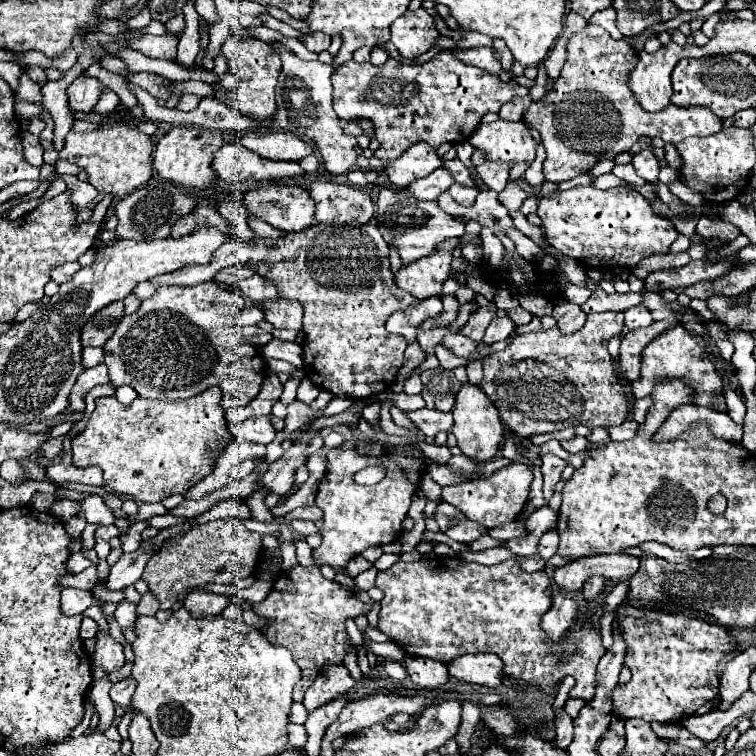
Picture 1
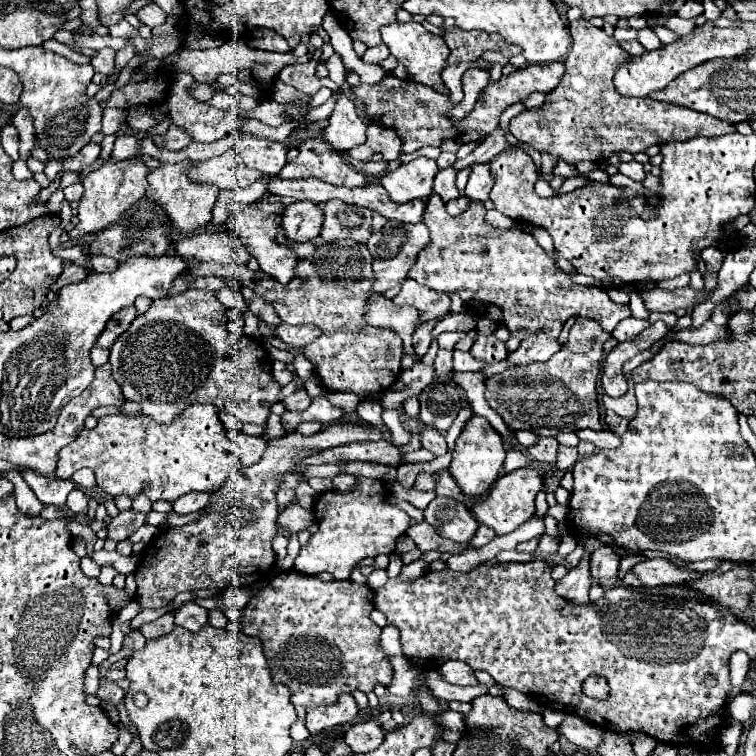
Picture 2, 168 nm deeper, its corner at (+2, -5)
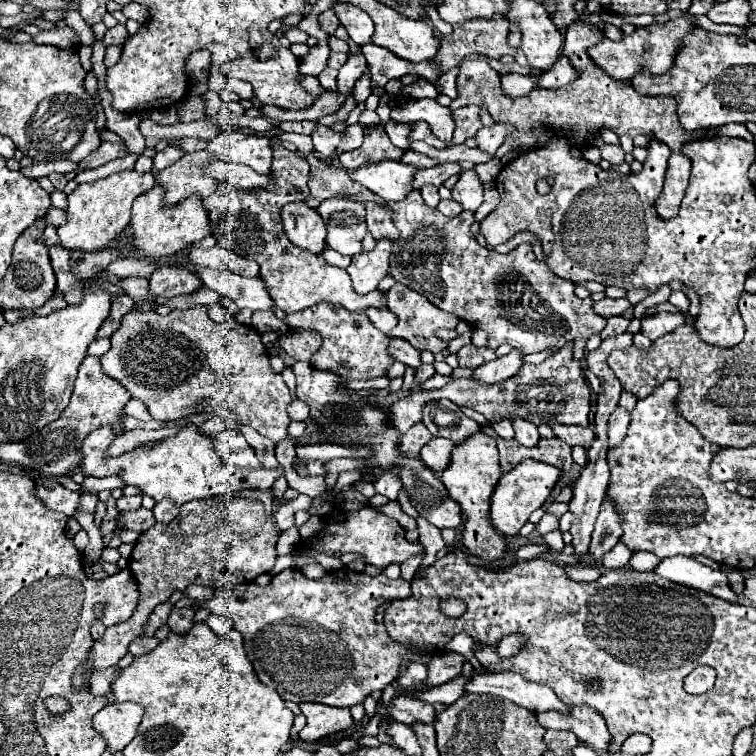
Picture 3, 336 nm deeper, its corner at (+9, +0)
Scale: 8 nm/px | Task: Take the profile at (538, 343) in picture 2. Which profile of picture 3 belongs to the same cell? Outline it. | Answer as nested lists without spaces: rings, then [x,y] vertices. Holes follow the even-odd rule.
[[[513,349],[509,355],[505,357],[499,357],[487,365],[481,365],[473,371],[473,379],[485,383],[485,385],[495,385],[495,383],[501,383],[501,381],[507,381],[509,377],[517,375],[519,367],[523,363],[523,355]]]

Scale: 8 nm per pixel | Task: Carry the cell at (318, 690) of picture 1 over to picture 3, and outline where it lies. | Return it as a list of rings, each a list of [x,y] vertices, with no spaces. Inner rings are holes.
[[[301,703],[299,707],[307,717],[307,725],[299,733],[301,741],[305,743],[317,743],[331,735],[343,733],[353,725],[351,713],[345,707],[329,707],[317,703]]]

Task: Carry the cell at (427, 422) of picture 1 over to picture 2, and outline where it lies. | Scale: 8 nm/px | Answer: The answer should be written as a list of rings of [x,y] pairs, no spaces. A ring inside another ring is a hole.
[[[424,426],[424,430],[420,432],[420,444],[422,444],[422,448],[430,450],[434,456],[442,456],[448,452],[444,436],[432,426]]]

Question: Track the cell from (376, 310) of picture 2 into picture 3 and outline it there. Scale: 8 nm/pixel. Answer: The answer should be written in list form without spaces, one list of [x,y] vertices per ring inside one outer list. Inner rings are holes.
[[[273,145],[273,169],[269,175],[273,175],[273,185],[269,185],[269,189],[237,189],[233,185],[219,183],[217,191],[203,199],[217,245],[245,259],[257,261],[267,293],[287,315],[325,301],[357,313],[363,313],[369,305],[385,307],[385,297],[379,291],[371,291],[367,295],[353,293],[351,277],[345,269],[329,265],[321,255],[301,253],[301,249],[293,247],[293,243],[287,239],[279,211],[285,203],[305,201],[309,197],[309,163],[301,155],[291,153],[281,145]]]

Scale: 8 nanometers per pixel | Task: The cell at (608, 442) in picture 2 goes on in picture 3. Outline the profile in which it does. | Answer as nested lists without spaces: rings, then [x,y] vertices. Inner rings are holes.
[[[553,425],[551,427],[555,437],[565,441],[567,445],[581,445],[589,447],[591,441],[595,439],[595,433],[589,427],[577,427],[577,425]]]

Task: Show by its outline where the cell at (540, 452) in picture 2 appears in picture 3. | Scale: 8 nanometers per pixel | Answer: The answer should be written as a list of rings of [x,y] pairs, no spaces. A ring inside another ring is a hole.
[[[509,417],[513,423],[513,431],[515,431],[515,439],[525,445],[525,447],[533,447],[539,441],[539,433],[537,427],[531,421],[525,421],[523,417]]]

